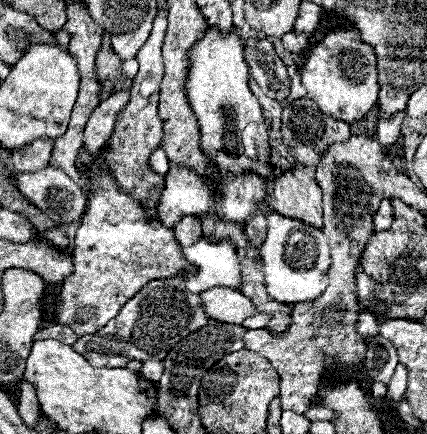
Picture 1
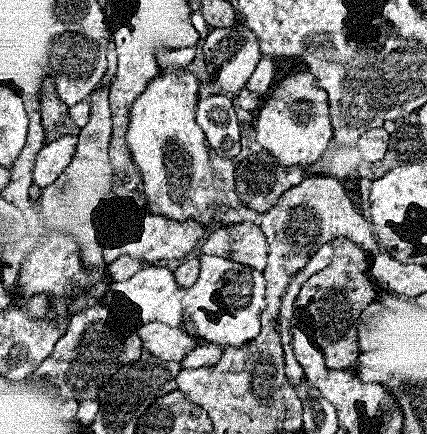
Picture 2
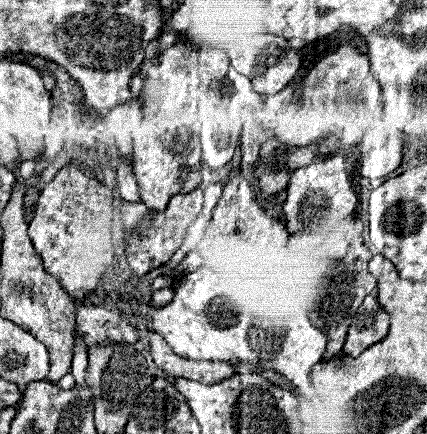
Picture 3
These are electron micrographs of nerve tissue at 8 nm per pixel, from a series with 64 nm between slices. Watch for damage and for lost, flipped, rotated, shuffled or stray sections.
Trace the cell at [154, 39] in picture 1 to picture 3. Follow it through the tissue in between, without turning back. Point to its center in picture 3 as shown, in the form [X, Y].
[71, 227]

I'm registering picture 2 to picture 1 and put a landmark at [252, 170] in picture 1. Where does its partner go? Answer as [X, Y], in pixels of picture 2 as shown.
[195, 225]

